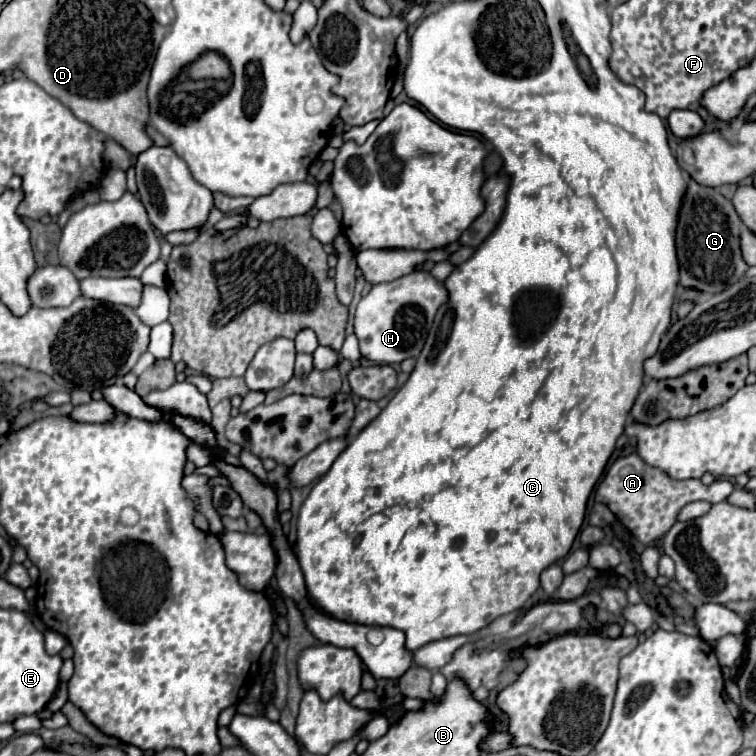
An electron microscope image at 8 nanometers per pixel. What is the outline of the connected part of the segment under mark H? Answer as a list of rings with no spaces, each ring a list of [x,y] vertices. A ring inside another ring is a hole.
[[[411,272],[397,280],[377,284],[361,298],[355,312],[355,336],[359,338],[361,356],[377,364],[401,362],[409,356],[419,356],[425,338],[431,330],[435,312],[447,302],[447,288],[429,272]]]

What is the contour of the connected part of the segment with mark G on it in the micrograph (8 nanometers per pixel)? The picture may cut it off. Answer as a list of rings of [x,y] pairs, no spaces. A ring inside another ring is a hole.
[[[689,180],[687,192],[679,208],[677,224],[677,258],[681,266],[681,286],[697,288],[701,294],[717,294],[729,284],[737,282],[749,270],[741,254],[743,220],[735,212],[731,198],[725,198],[717,188],[703,188]]]

